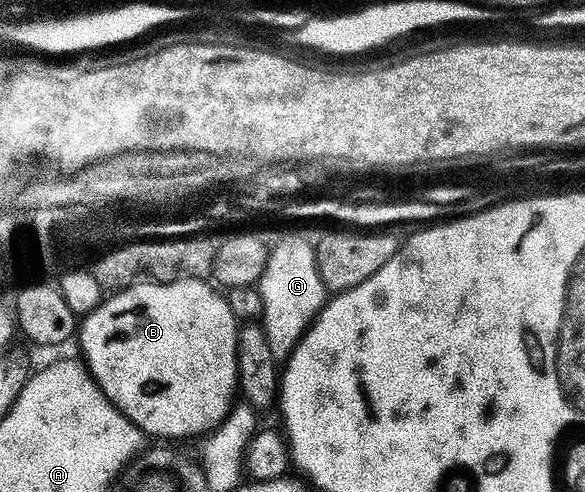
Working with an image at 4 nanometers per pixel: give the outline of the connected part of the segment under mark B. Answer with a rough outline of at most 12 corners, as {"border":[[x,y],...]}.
{"border":[[213,283],[115,292],[84,363],[147,437],[235,407],[240,322]]}

